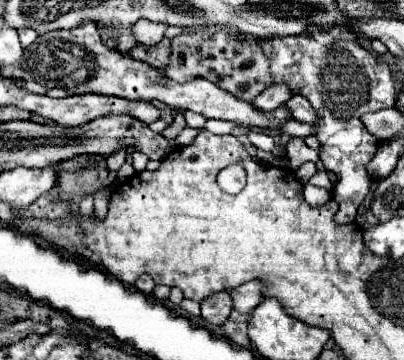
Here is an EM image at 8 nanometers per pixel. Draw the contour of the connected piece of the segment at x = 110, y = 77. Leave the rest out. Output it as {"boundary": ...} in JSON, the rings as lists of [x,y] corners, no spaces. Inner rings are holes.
{"boundary":[[[86,20],[86,24],[80,24],[78,28],[70,30],[70,42],[78,44],[80,48],[84,48],[86,52],[90,52],[94,56],[94,72],[92,78],[84,84],[76,86],[76,94],[86,94],[86,92],[96,92],[96,94],[110,94],[110,96],[120,96],[126,100],[160,100],[164,104],[168,104],[170,108],[182,108],[182,110],[192,110],[202,114],[204,118],[216,118],[216,120],[228,120],[228,122],[236,122],[242,126],[250,126],[250,128],[270,128],[270,130],[278,130],[282,128],[282,124],[286,124],[288,120],[292,120],[290,112],[286,112],[286,106],[276,108],[274,112],[258,112],[258,108],[254,108],[252,102],[246,100],[238,100],[236,96],[216,88],[216,84],[210,84],[208,80],[196,78],[190,80],[188,84],[178,84],[170,78],[160,76],[160,72],[156,68],[150,68],[144,62],[132,60],[116,50],[106,48],[100,42],[100,34],[96,32],[96,24],[90,24]]]}

